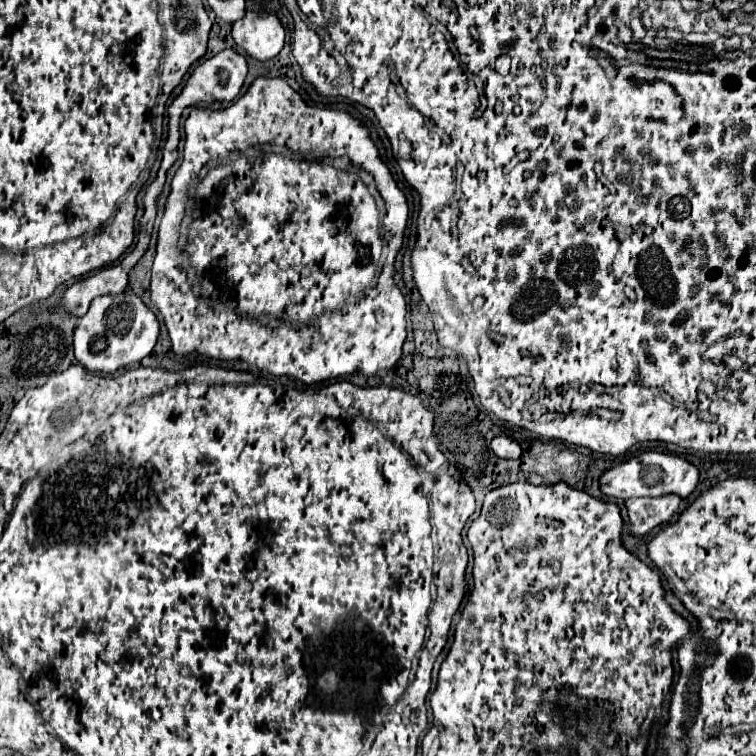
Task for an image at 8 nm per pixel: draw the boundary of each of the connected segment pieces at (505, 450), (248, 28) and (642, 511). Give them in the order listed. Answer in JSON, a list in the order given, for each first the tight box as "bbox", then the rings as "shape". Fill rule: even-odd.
[{"bbox":[492,436,522,458],"shape":[[[496,436],[492,440],[492,450],[498,458],[520,458],[522,456],[522,448],[520,444],[514,440],[514,438],[508,438],[508,436]]]},{"bbox":[232,12,284,60],"shape":[[[248,12],[232,26],[234,42],[256,60],[272,60],[284,46],[284,28],[274,14]]]},{"bbox":[626,496,680,536],"shape":[[[660,496],[660,498],[630,498],[626,500],[626,510],[630,518],[630,534],[642,536],[652,528],[668,522],[676,508],[680,506],[678,496]]]}]

